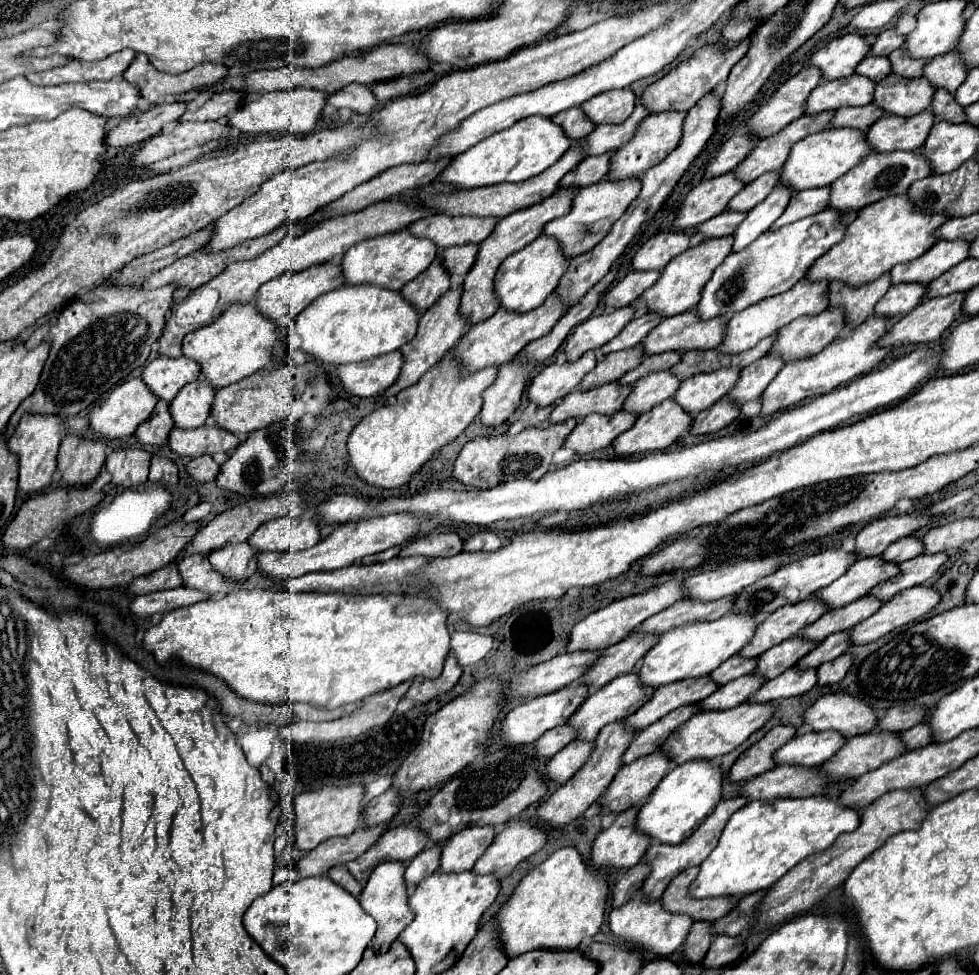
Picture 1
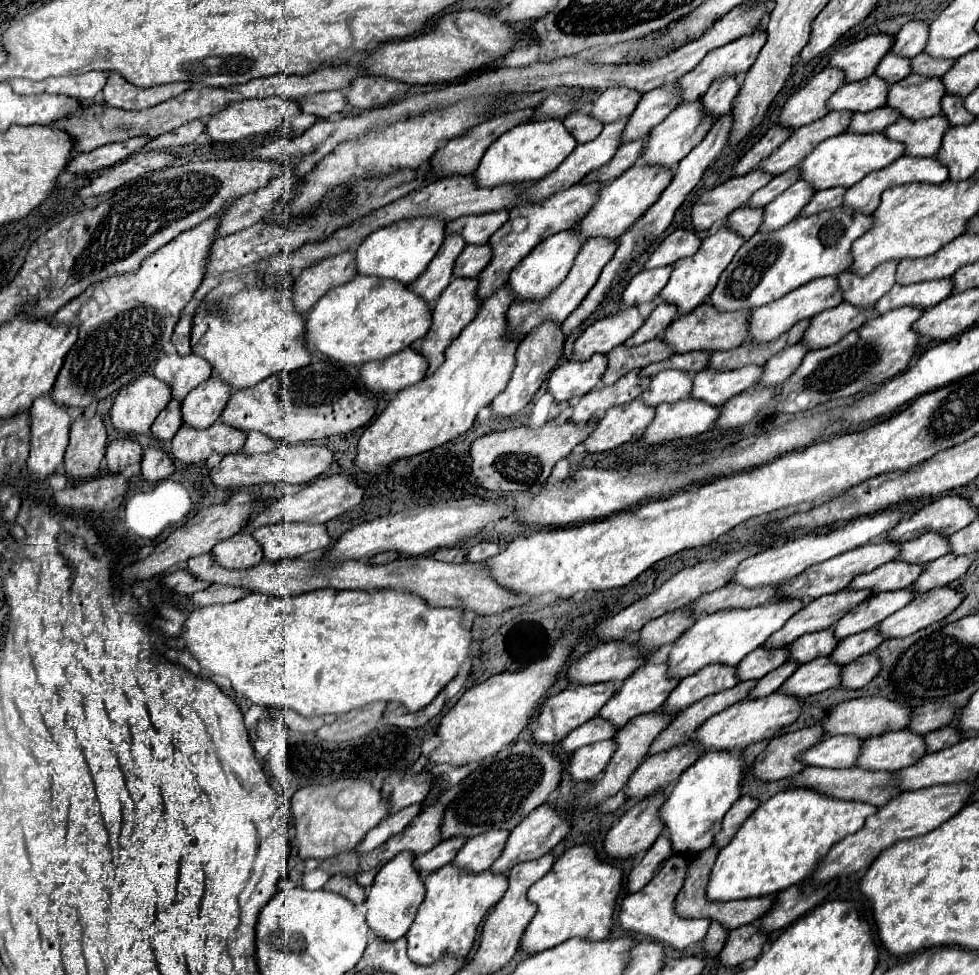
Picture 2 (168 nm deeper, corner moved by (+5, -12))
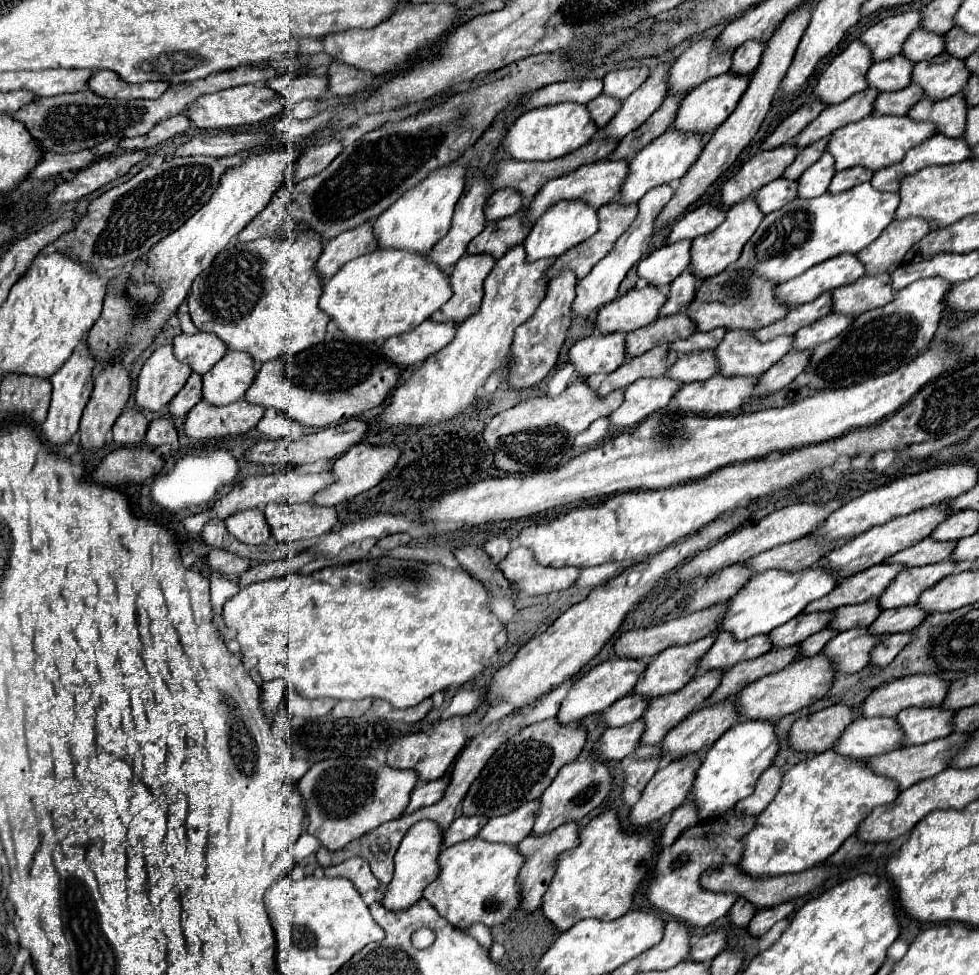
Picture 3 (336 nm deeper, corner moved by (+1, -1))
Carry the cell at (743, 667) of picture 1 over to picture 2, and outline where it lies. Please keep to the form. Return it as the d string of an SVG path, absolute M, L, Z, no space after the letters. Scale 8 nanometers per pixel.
M757 648L755 652L751 652L751 656L743 658L743 664L739 664L739 668L735 668L735 676L739 682L759 680L767 672L779 668L785 662L787 662L787 648L777 648L777 650Z

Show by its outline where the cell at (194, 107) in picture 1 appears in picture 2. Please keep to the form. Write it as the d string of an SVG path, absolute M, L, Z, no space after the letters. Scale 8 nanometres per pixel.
M191 120L191 124L183 124L171 132L167 132L165 136L153 138L145 146L145 150L163 150L163 148L173 148L173 146L183 146L183 144L193 142L203 132L205 132L205 122L203 120Z

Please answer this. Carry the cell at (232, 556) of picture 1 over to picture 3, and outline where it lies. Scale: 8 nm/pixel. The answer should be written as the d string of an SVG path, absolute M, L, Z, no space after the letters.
M245 509L233 513L225 519L229 533L233 533L241 543L247 545L263 545L269 539L269 525L261 509Z

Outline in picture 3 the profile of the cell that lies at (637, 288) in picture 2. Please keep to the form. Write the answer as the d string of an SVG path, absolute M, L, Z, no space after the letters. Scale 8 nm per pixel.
M677 241L675 245L665 245L655 249L649 257L645 257L637 273L643 281L663 287L669 285L679 273L683 273L691 263L691 241Z

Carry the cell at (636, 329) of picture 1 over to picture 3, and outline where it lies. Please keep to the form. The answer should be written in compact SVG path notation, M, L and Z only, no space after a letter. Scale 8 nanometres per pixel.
M691 269L683 271L673 283L671 283L671 293L669 293L669 299L665 301L663 309L661 309L661 315L673 315L673 313L681 313L685 311L685 307L693 301L695 297L695 291L697 291L697 283L699 283L699 277L695 277L691 273Z

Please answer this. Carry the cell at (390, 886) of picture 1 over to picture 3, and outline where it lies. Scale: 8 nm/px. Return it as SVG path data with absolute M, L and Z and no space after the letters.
M419 821L415 823L403 837L397 853L395 853L395 877L385 891L383 907L389 911L403 911L421 899L423 889L435 881L439 875L437 857L443 851L443 829L435 821Z

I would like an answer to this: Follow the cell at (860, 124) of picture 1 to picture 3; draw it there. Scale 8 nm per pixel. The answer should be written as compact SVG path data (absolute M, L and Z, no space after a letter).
M909 85L901 91L893 91L893 93L881 93L875 101L875 113L881 115L907 115L907 111L925 97L923 89L919 89L919 85Z

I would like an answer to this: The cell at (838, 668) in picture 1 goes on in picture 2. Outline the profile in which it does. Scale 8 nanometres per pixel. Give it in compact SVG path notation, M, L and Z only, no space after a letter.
M869 652L865 656L859 656L859 660L847 664L841 668L841 688L857 690L863 688L873 680L873 676L879 672L879 658Z

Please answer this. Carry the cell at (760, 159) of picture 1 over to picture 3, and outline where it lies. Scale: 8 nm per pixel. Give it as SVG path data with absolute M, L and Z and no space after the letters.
M865 89L865 91L859 91L855 93L853 97L849 97L847 101L843 103L837 103L837 105L829 105L813 123L809 123L797 137L797 145L799 149L819 141L821 137L827 137L831 135L835 129L843 127L843 125L849 125L849 123L855 123L867 115L873 113L871 105L875 103L875 97L879 95L877 89Z

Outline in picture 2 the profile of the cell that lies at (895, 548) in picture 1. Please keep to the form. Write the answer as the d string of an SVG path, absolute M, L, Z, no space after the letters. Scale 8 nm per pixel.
M927 532L915 540L903 542L901 552L895 560L909 562L909 564L927 564L931 560L937 560L939 556L945 556L947 552L949 552L947 538L941 538L939 534Z

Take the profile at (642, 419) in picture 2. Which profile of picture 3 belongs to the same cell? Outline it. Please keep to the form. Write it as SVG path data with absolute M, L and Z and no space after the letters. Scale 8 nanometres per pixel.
M669 377L635 381L625 389L625 401L621 403L621 407L609 415L611 425L635 427L651 413L667 407L679 387L681 383L671 381Z

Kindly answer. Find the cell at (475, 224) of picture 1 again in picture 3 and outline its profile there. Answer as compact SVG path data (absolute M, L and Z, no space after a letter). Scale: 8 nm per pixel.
M499 189L491 195L491 199L485 207L485 217L487 217L487 221L497 221L497 219L517 213L521 207L523 207L521 193L515 193L515 189Z

